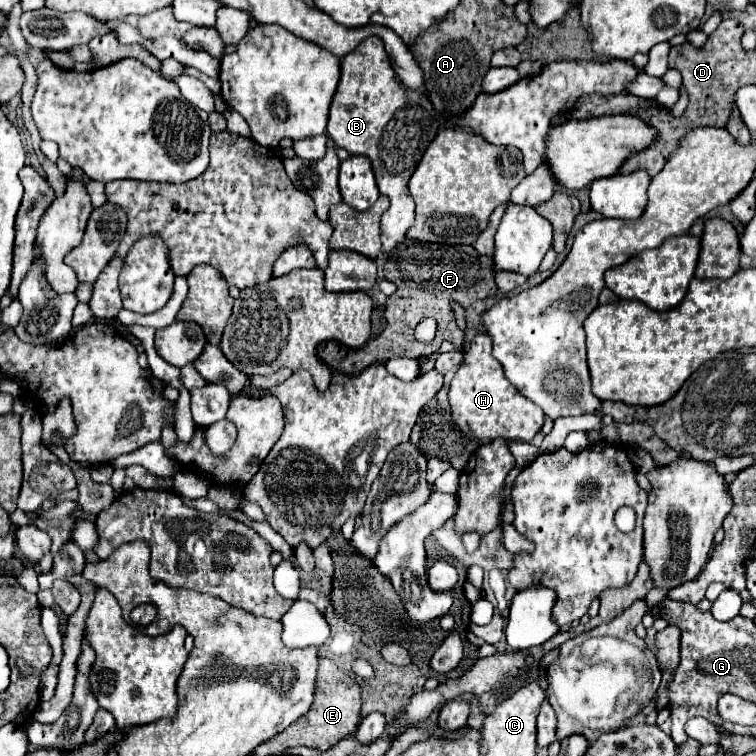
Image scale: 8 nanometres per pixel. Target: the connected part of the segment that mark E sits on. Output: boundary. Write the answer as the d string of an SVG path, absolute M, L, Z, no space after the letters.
M320 659L318 665L318 675L316 675L316 687L314 687L314 703L306 715L302 715L298 721L288 725L282 733L274 735L270 739L270 755L272 753L282 753L288 747L296 745L306 745L306 747L318 747L318 749L328 749L336 741L348 737L350 733L356 731L360 723L360 691L358 683L346 673L342 673L330 659Z

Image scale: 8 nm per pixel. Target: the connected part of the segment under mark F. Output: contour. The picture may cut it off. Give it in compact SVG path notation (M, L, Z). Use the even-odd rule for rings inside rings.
M404 239L404 243L396 247L394 255L390 255L386 269L384 269L384 277L398 285L398 291L390 295L386 303L384 331L376 339L368 341L362 349L346 351L342 359L340 359L340 343L334 343L334 341L322 343L318 355L336 371L340 371L342 367L344 373L354 375L376 361L386 363L388 359L394 359L394 357L416 359L420 355L430 355L438 351L438 347L444 341L452 341L456 349L462 349L464 333L454 323L454 313L450 309L450 303L458 301L462 303L462 307L468 307L476 299L498 295L492 257L480 255L472 245L444 245L444 243L422 243L414 239ZM424 317L432 317L438 323L438 331L430 347L422 347L414 339L414 327Z

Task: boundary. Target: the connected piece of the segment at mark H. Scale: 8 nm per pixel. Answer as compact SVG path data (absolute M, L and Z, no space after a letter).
M476 335L472 339L464 363L450 383L450 409L458 429L478 445L486 445L496 437L508 441L532 441L544 423L544 413L536 403L518 393L518 389L506 379L502 365L490 355L488 335Z

